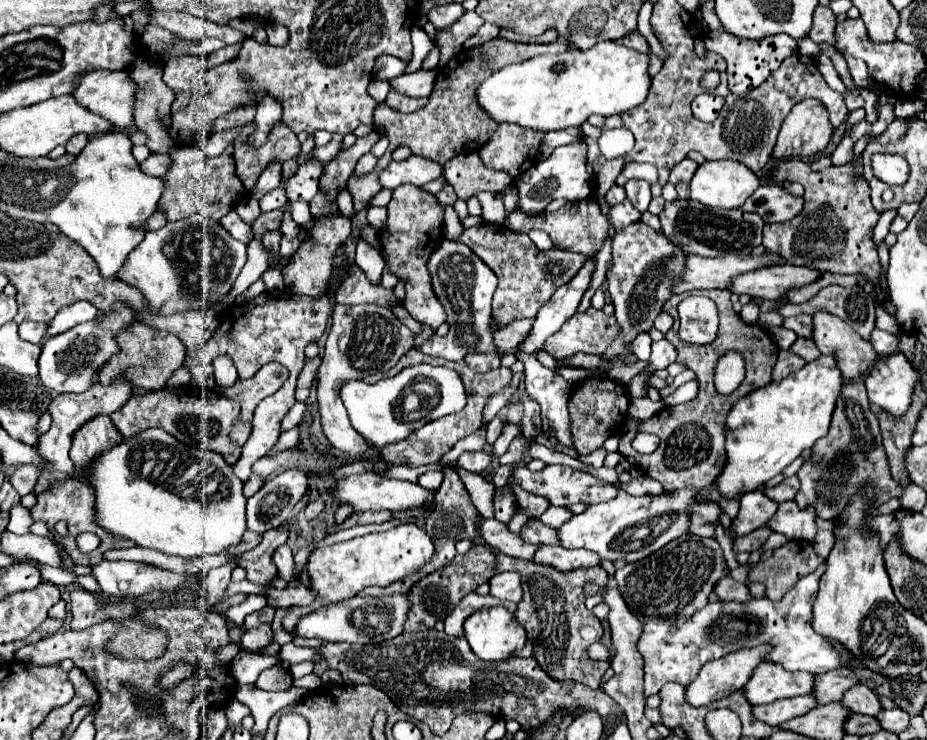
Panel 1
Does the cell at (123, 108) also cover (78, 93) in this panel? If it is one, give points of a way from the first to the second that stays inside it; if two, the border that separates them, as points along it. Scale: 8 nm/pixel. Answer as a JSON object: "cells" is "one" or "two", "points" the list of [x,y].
{"cells":"one","points":[[99,107]]}

